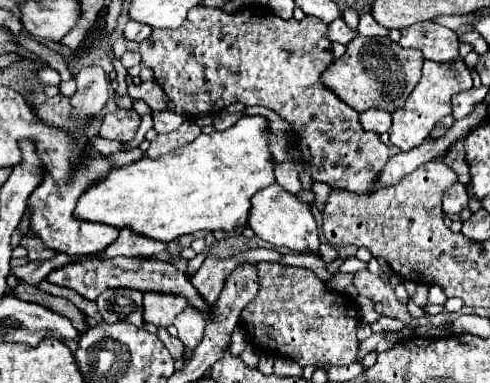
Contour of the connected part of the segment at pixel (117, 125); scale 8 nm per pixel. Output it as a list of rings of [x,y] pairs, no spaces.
[[[117,108],[115,112],[111,112],[103,118],[99,136],[129,142],[129,140],[133,140],[137,128],[139,128],[139,114],[135,110]]]

